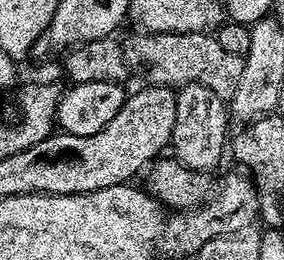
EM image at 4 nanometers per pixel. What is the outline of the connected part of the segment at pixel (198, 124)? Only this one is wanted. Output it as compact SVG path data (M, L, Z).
M187 83L176 91L171 154L190 170L211 172L211 167L218 166L220 158L226 155L226 144L230 139L228 119L230 120L229 108L225 100L218 97L218 93L206 89L206 85Z

